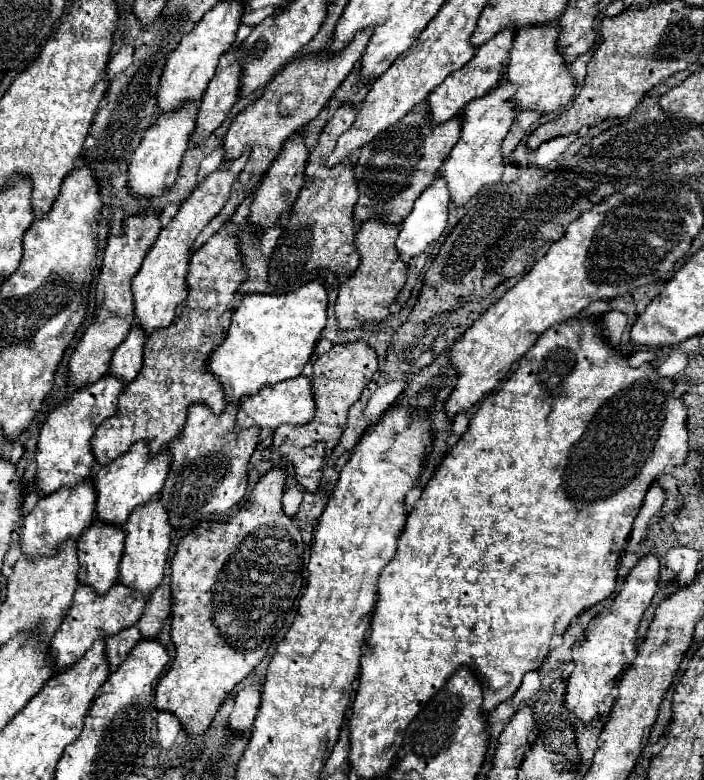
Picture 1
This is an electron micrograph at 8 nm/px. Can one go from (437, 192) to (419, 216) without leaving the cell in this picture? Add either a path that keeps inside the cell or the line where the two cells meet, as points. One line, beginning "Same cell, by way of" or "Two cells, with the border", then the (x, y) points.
Same cell, by way of (429, 204)

